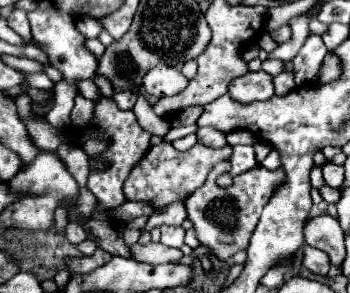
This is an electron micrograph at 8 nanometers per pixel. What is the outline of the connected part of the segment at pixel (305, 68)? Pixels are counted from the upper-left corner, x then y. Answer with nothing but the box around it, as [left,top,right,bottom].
[291,34,327,86]

